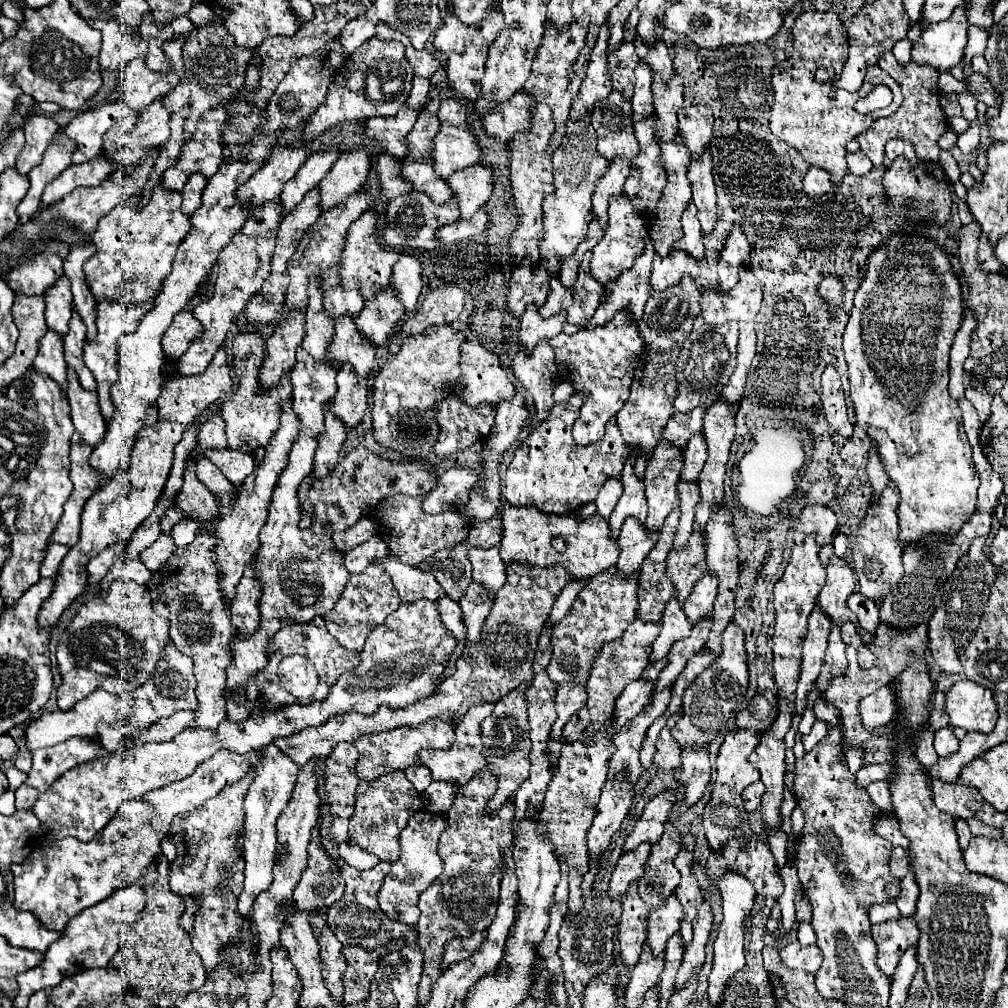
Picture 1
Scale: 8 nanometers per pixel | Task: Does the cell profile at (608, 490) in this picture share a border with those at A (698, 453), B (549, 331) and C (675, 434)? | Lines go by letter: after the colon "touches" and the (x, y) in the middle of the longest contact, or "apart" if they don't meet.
A: apart
B: apart
C: apart

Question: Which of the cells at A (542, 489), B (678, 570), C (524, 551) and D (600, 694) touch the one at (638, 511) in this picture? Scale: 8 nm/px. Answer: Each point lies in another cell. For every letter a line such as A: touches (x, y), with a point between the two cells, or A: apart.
A: touches (625, 463)
B: apart
C: touches (610, 529)
D: apart

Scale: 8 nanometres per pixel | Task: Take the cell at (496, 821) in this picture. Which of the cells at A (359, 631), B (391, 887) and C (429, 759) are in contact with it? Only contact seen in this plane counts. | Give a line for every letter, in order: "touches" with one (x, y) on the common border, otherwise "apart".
A: apart
B: touches (438, 876)
C: touches (472, 776)

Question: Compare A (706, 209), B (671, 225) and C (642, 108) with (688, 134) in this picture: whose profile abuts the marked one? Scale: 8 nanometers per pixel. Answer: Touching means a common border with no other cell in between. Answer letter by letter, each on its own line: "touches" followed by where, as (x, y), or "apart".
A: touches (700, 152)
B: touches (685, 144)
C: apart

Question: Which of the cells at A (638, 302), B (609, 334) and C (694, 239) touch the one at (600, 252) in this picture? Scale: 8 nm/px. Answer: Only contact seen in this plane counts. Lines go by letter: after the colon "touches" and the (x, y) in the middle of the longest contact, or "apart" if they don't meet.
A: touches (633, 263)
B: apart
C: apart

